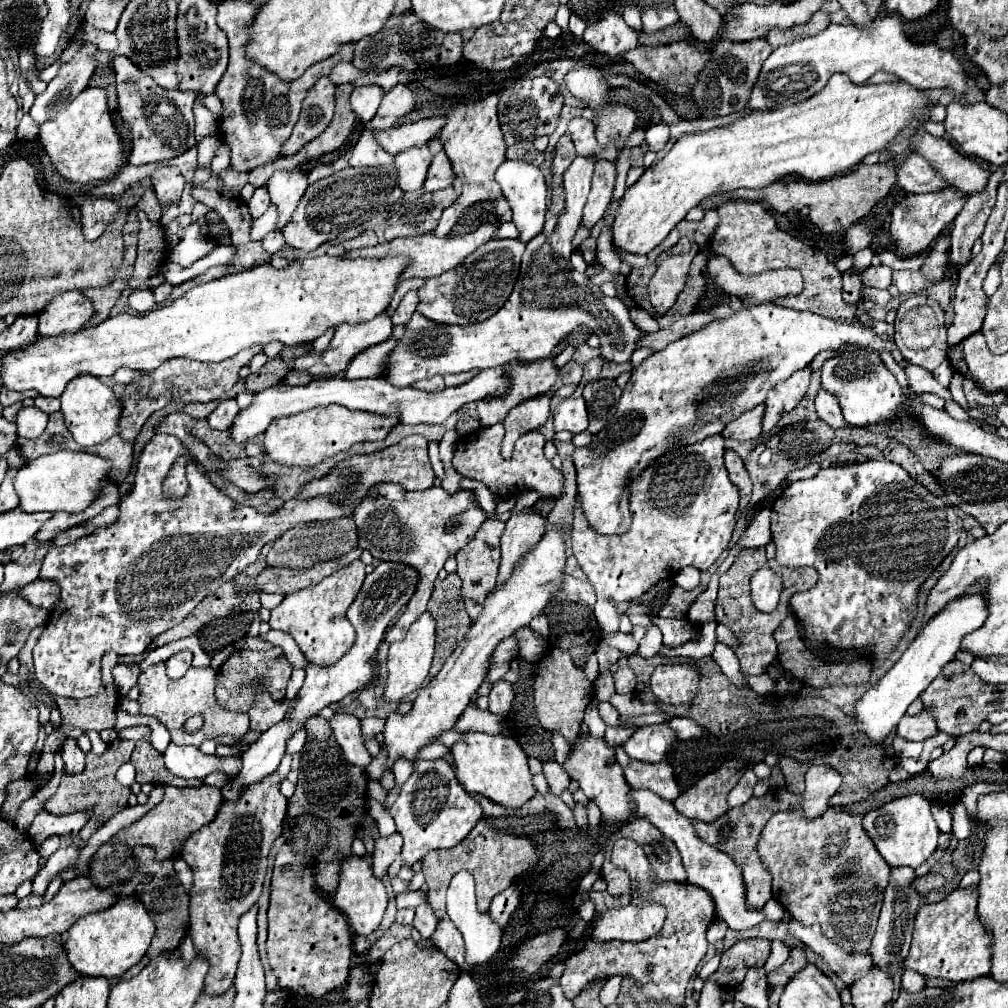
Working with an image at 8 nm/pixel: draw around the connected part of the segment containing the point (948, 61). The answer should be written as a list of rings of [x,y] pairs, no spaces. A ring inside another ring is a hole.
[[[881,14],[869,28],[831,23],[813,38],[775,48],[763,62],[759,78],[751,88],[747,110],[777,110],[803,102],[821,92],[827,80],[837,72],[847,74],[855,84],[865,84],[879,70],[897,74],[917,90],[949,88],[955,94],[967,92],[965,68],[953,52],[941,50],[935,44],[913,44],[901,30],[901,18]]]

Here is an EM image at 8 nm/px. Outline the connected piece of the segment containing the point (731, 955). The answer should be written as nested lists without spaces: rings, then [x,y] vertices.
[[[755,938],[755,940],[743,940],[735,944],[733,948],[725,950],[721,954],[721,964],[715,974],[709,976],[709,980],[717,982],[721,988],[737,988],[743,980],[749,968],[763,966],[771,952],[771,940]]]

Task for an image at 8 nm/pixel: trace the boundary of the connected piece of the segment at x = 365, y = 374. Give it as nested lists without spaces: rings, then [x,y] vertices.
[[[389,338],[385,344],[377,344],[377,348],[369,348],[369,352],[363,352],[349,364],[345,370],[345,378],[383,378],[381,376],[381,364],[395,346],[395,340]]]

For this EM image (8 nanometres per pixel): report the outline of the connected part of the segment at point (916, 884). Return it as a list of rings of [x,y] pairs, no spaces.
[[[929,872],[927,876],[921,876],[921,878],[915,878],[913,882],[911,882],[911,888],[915,890],[915,892],[919,892],[919,894],[929,894],[929,892],[933,892],[933,890],[939,890],[939,888],[943,888],[945,886],[945,878],[939,874],[939,872]]]

